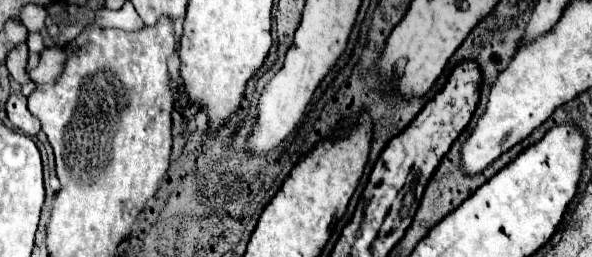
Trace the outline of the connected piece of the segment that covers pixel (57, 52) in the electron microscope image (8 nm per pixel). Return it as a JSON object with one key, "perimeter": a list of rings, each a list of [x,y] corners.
{"perimeter":[[[54,46],[42,52],[40,56],[40,64],[38,68],[34,68],[30,74],[30,80],[36,84],[48,84],[48,82],[56,82],[58,76],[62,74],[62,66],[64,66],[64,48],[62,46]]]}

